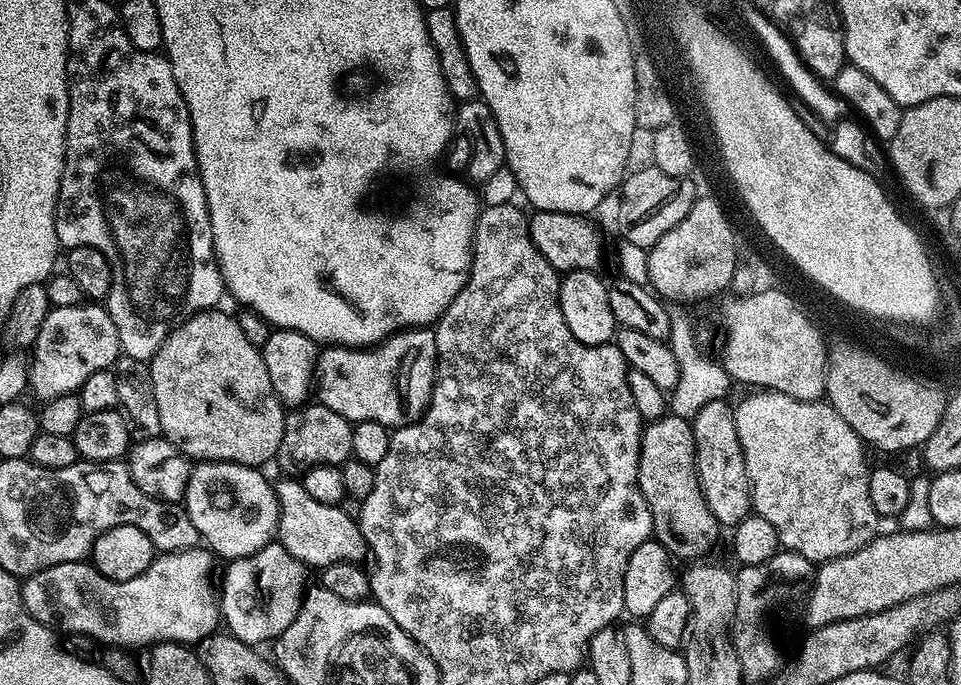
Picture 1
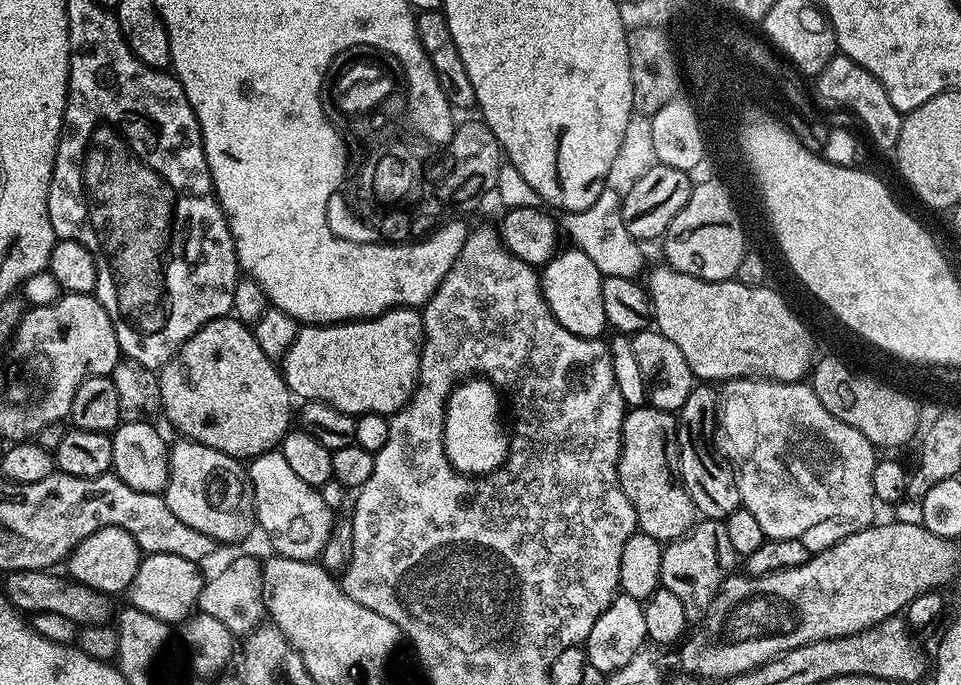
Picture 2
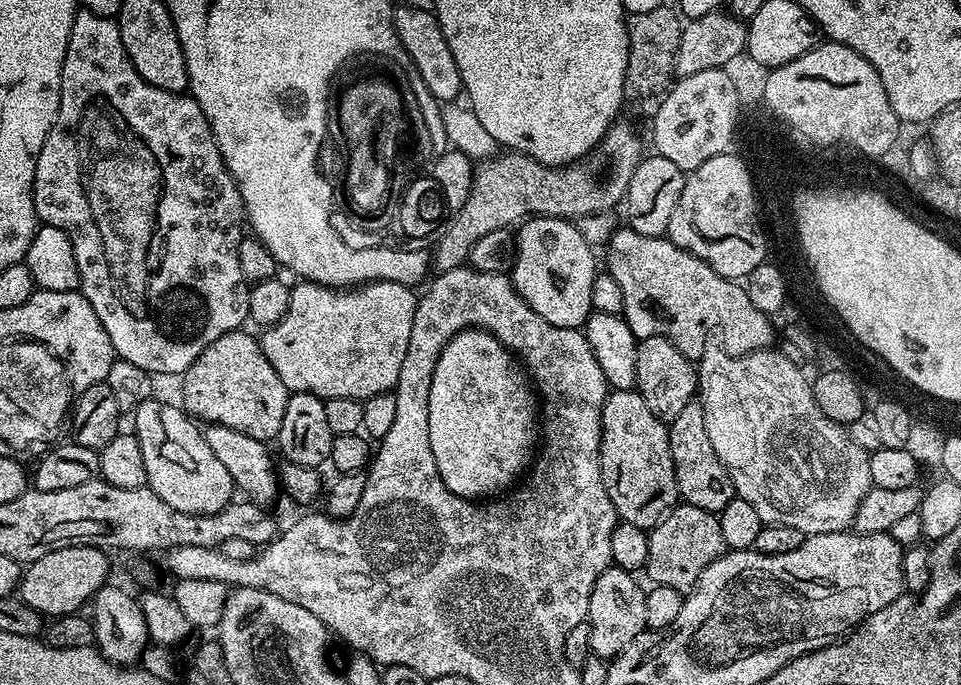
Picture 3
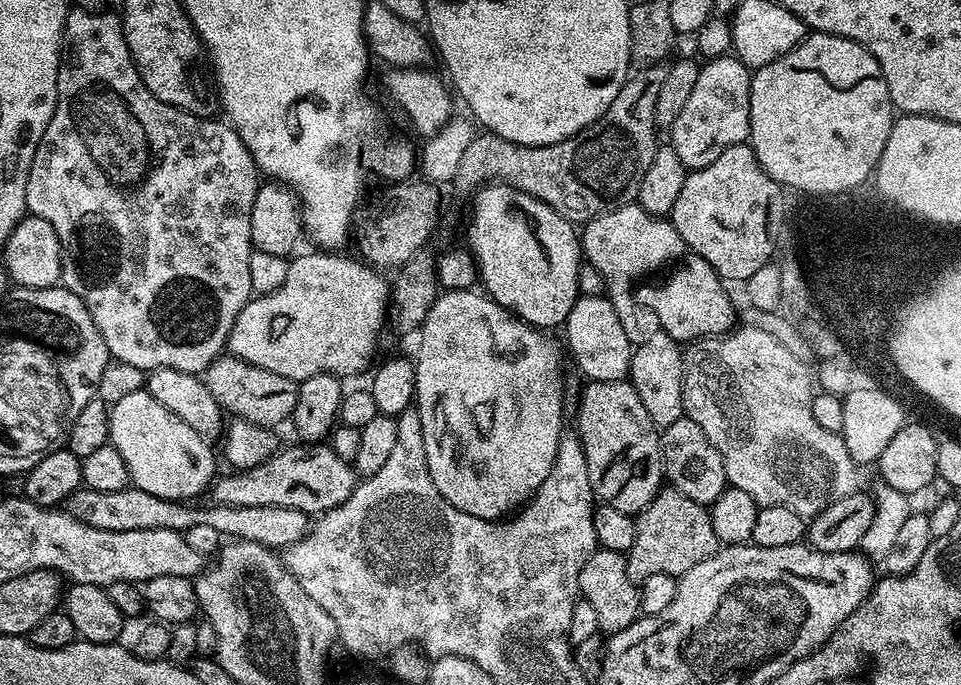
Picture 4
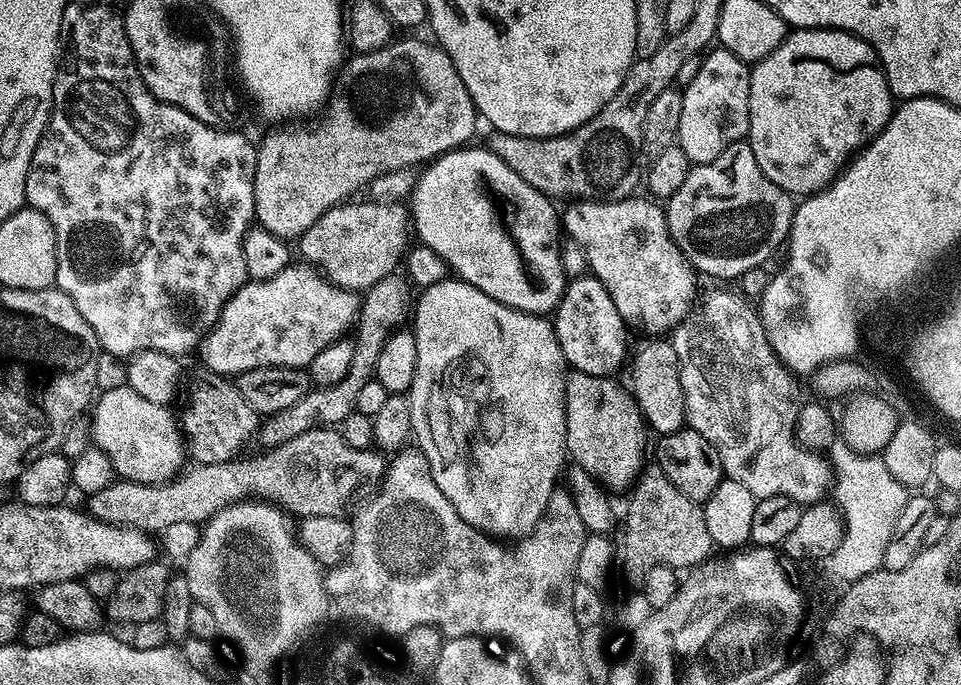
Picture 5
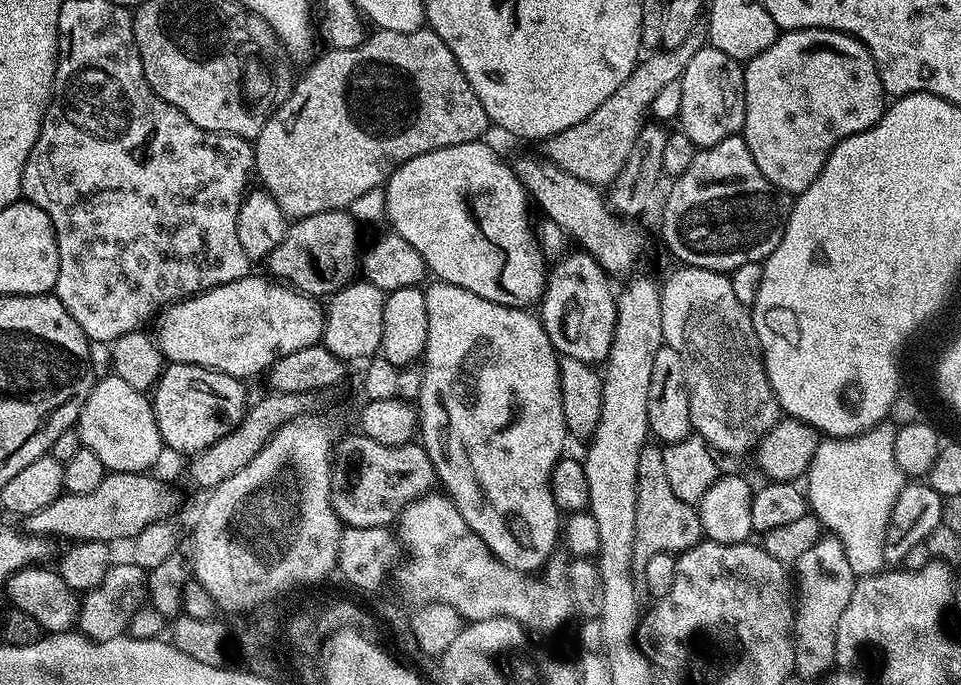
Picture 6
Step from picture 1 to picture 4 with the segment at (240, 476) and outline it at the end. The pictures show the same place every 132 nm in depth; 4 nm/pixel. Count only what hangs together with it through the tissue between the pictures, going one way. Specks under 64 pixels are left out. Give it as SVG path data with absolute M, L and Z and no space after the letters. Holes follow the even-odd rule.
M147 390L126 394L126 398L121 398L116 404L111 405L108 421L109 441L118 450L118 454L122 454L129 481L135 487L146 490L146 494L154 494L158 498L181 502L195 499L194 496L200 496L203 492L205 495L211 489L212 481L218 475L216 456L208 445L211 443L194 430L190 430L190 426L186 426L186 422L182 422L178 414L170 414L170 410L166 410L166 406L162 406L162 402L158 402L158 398L154 398Z

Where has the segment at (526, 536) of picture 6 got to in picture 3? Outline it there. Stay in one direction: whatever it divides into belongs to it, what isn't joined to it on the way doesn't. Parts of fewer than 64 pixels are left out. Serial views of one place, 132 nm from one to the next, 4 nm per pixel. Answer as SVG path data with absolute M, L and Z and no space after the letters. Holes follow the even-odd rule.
M479 328L460 332L440 352L430 382L428 421L438 474L451 492L467 500L507 493L538 448L538 400L533 385L513 353Z

